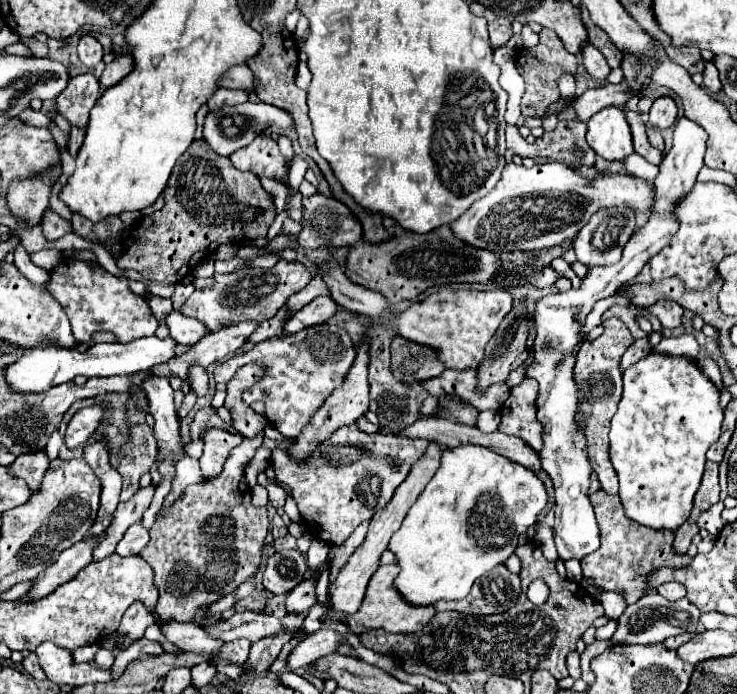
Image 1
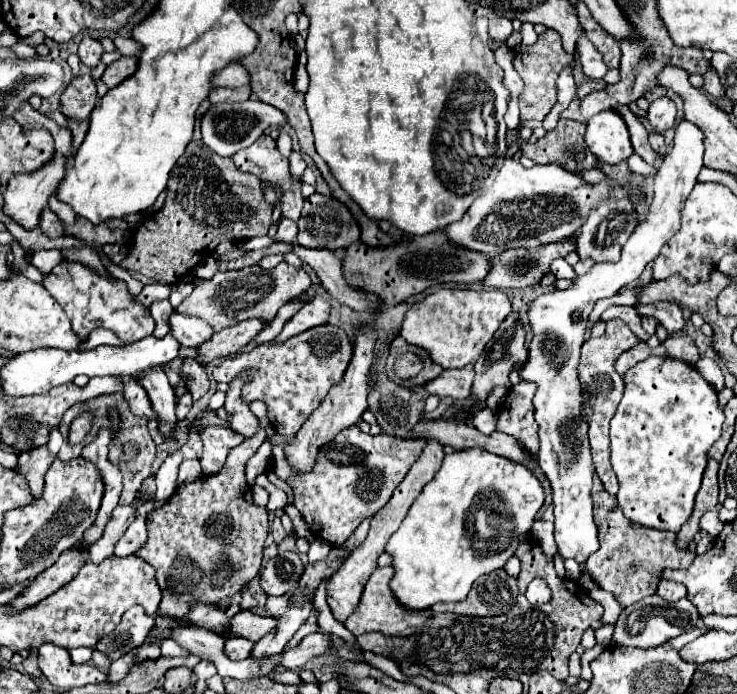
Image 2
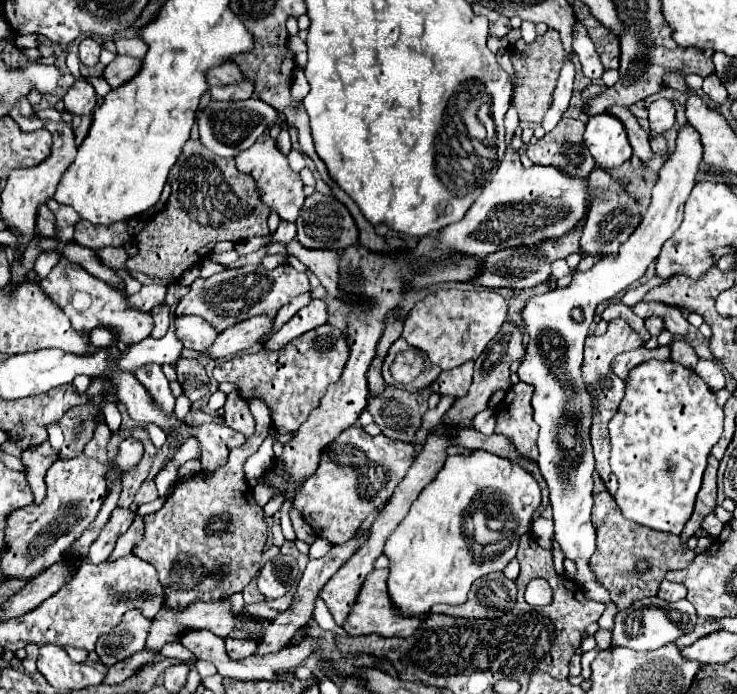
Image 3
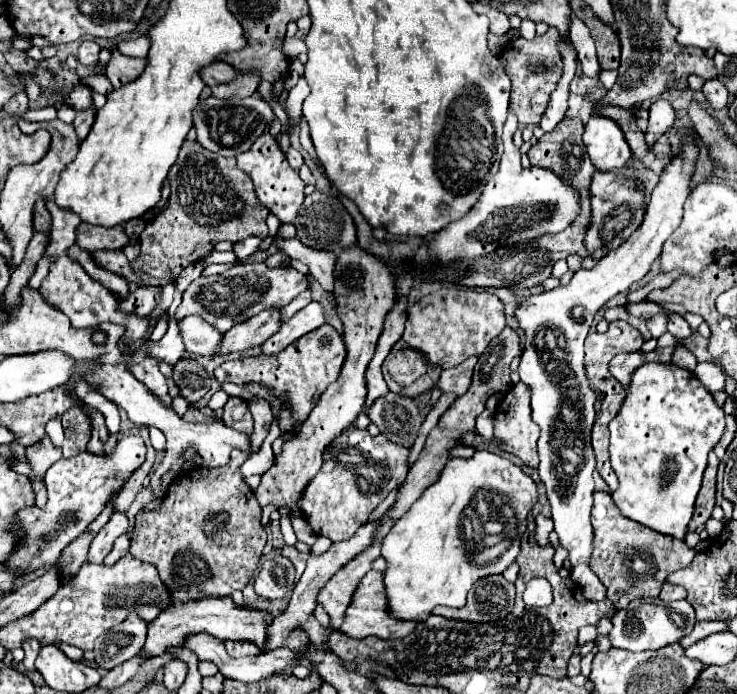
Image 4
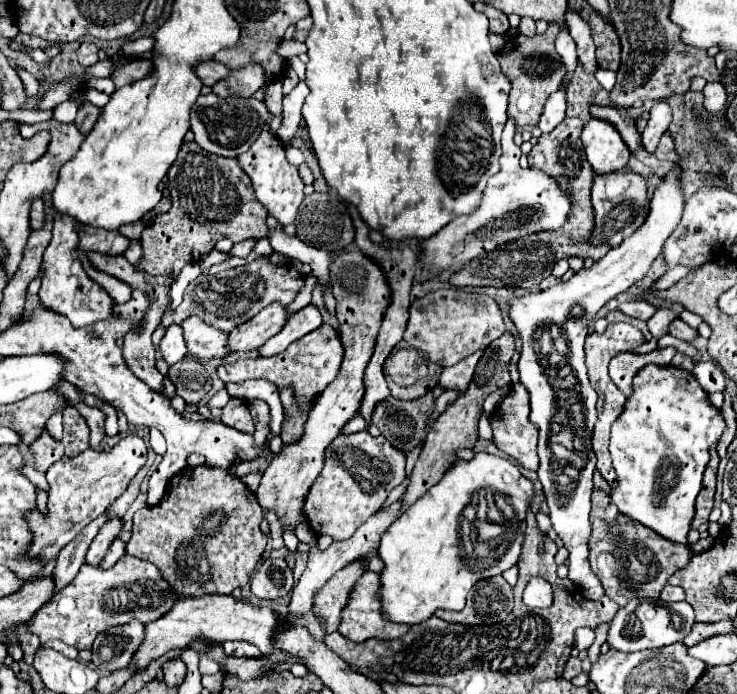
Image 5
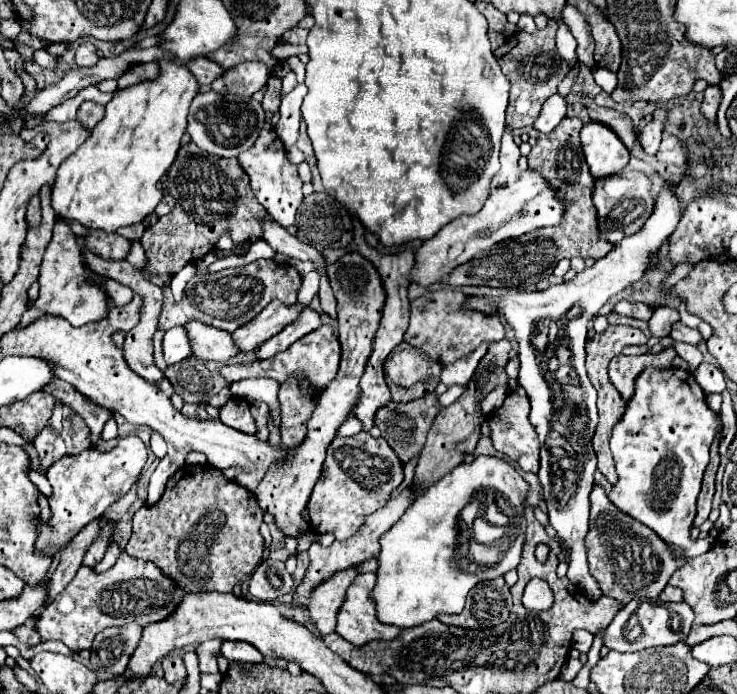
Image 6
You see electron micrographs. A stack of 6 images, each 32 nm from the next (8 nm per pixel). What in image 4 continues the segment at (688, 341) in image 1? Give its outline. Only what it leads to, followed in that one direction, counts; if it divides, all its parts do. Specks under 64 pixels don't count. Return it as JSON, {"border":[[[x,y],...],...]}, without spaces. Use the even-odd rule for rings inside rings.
{"border":[[[676,344],[674,346],[674,354],[672,354],[672,362],[686,368],[686,370],[694,370],[698,360],[694,356],[694,352],[686,346],[686,344]]]}

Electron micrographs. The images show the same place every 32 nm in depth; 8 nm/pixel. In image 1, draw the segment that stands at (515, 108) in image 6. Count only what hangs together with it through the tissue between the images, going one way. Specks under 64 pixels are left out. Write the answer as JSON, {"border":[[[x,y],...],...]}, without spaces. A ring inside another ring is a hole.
{"border":[[[542,30],[540,32],[540,44],[536,48],[522,48],[518,52],[518,70],[526,82],[526,92],[522,96],[522,114],[524,116],[536,116],[542,118],[548,110],[548,106],[552,102],[556,102],[560,98],[560,90],[558,90],[558,78],[562,74],[576,74],[578,72],[578,58],[564,50],[560,38],[556,36],[556,32],[552,30]]]}

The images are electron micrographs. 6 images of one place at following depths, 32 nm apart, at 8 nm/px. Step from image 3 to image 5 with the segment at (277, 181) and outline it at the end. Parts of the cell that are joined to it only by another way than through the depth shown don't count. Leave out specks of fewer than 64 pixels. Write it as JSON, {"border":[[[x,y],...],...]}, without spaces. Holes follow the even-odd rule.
{"border":[[[264,130],[258,140],[252,144],[252,148],[244,154],[238,156],[238,164],[240,168],[250,176],[252,180],[252,186],[254,186],[254,192],[256,192],[256,198],[266,206],[266,210],[282,224],[292,224],[296,220],[296,212],[298,212],[298,206],[302,204],[304,200],[304,182],[300,180],[298,176],[298,168],[290,166],[288,160],[286,160],[286,154],[284,154],[284,146],[280,142],[278,136],[274,136],[272,132]]]}

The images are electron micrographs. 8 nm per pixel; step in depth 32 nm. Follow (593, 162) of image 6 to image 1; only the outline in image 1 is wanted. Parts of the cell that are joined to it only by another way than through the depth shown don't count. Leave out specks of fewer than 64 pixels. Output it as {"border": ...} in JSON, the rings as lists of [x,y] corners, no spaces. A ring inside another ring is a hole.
{"border":[[[608,106],[596,112],[588,122],[586,142],[606,160],[622,160],[632,154],[632,134],[624,110]]]}

